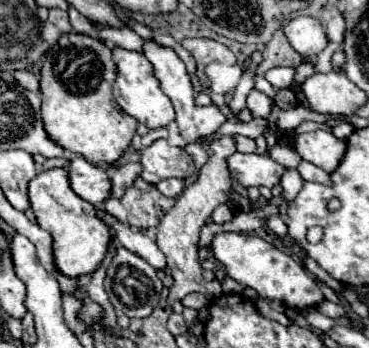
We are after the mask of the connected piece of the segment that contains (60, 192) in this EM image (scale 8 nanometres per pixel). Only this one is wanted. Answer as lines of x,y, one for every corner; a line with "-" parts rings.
47,169
37,173
29,183
29,201
37,215
39,227
49,231
53,237
55,265
63,275
81,277
101,265
111,243
111,231
107,223
97,217
95,205
87,203
71,189
67,169

